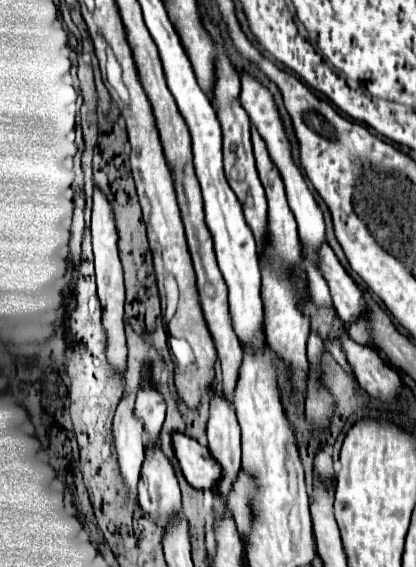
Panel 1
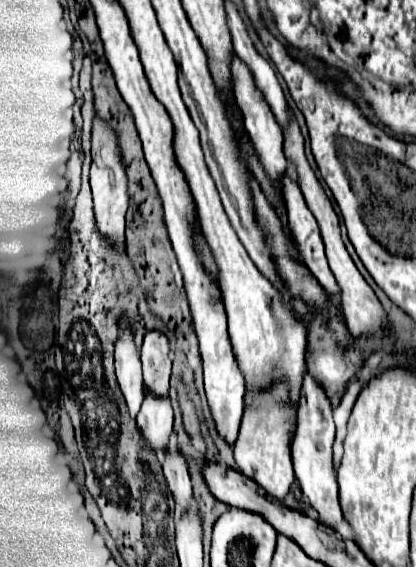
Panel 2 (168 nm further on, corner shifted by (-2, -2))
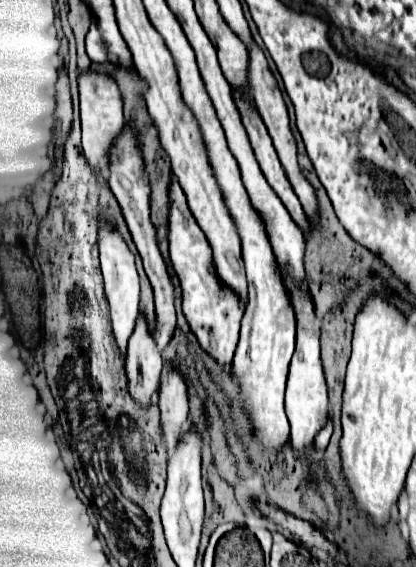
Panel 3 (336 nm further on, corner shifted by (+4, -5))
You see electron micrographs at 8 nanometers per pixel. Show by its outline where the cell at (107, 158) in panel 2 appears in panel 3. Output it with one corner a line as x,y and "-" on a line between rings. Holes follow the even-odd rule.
86,71
78,75
78,91
80,91
80,117
82,117
82,147
90,167
108,179
108,149
112,147
112,139
120,133
124,125
122,115
122,97
114,77
108,77
98,71

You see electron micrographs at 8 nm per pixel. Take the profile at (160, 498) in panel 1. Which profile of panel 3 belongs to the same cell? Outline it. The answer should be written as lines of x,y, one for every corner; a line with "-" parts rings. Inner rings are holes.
140,309
136,319
136,329
128,339
128,357
126,357
128,389
140,405
146,407
150,405
150,401
156,399
162,367
164,359
156,347
152,331
148,329
144,311

